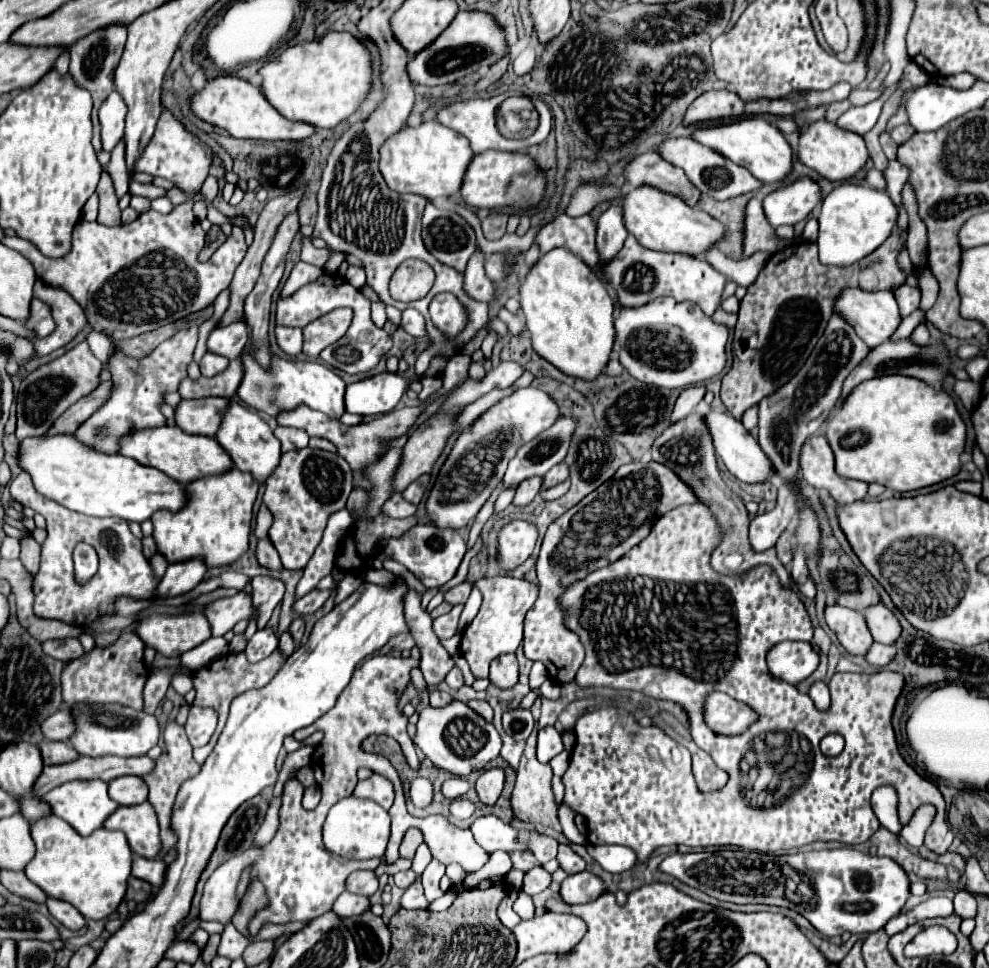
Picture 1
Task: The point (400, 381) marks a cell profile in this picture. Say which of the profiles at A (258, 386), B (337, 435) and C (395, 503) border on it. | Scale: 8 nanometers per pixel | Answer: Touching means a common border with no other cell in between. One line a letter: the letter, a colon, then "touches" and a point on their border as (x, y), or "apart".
A: touches (344, 399)
B: touches (380, 414)
C: apart

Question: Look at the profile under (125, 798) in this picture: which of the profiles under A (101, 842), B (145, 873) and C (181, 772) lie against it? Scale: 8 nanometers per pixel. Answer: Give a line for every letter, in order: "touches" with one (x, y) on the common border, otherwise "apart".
A: apart
B: apart
C: touches (147, 787)

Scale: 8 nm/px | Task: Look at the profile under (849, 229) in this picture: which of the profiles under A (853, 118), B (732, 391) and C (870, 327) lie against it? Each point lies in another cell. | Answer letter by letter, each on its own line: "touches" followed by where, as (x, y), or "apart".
A: apart
B: touches (855, 261)
C: apart

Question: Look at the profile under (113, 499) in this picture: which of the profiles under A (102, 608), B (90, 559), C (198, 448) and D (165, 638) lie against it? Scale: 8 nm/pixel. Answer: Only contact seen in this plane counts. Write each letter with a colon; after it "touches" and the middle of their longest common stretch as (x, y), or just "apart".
A: touches (69, 507)
B: apart
C: touches (154, 467)
D: apart

